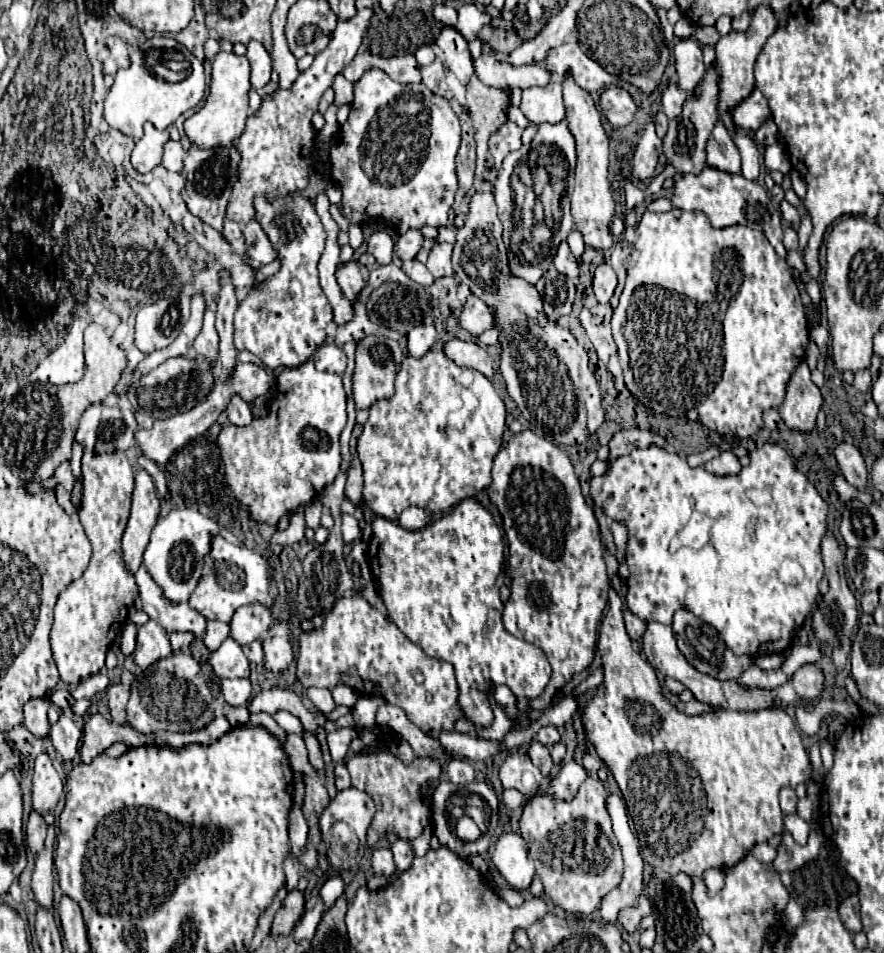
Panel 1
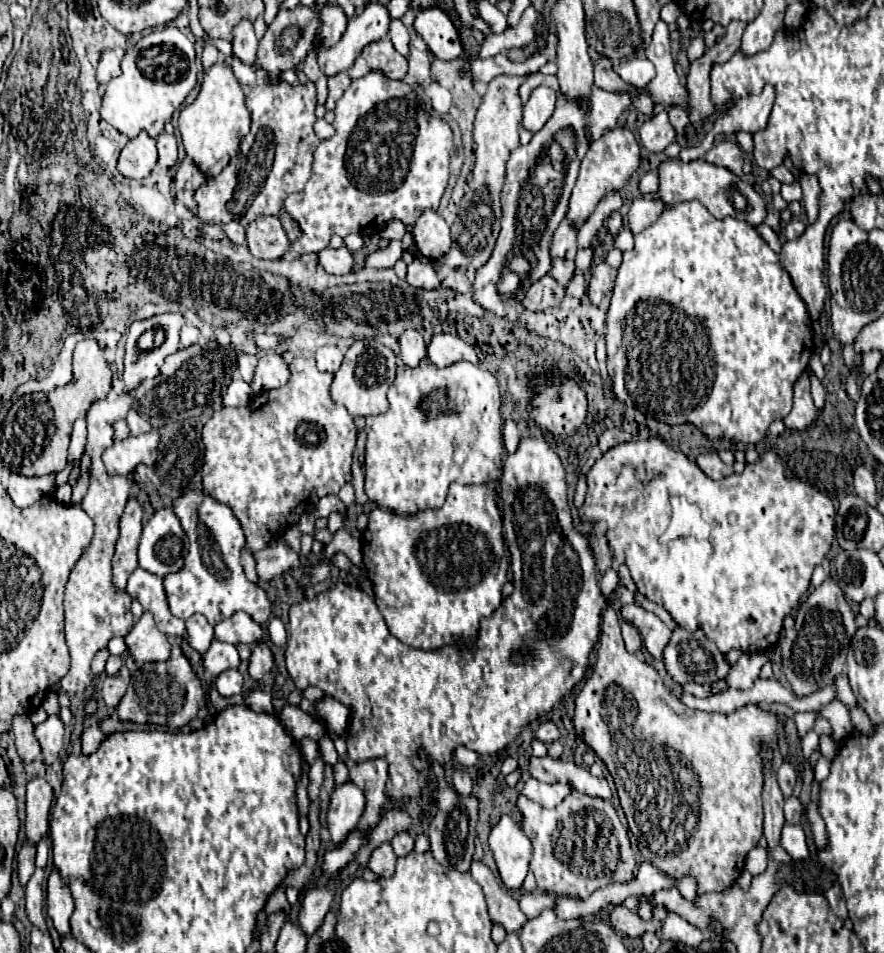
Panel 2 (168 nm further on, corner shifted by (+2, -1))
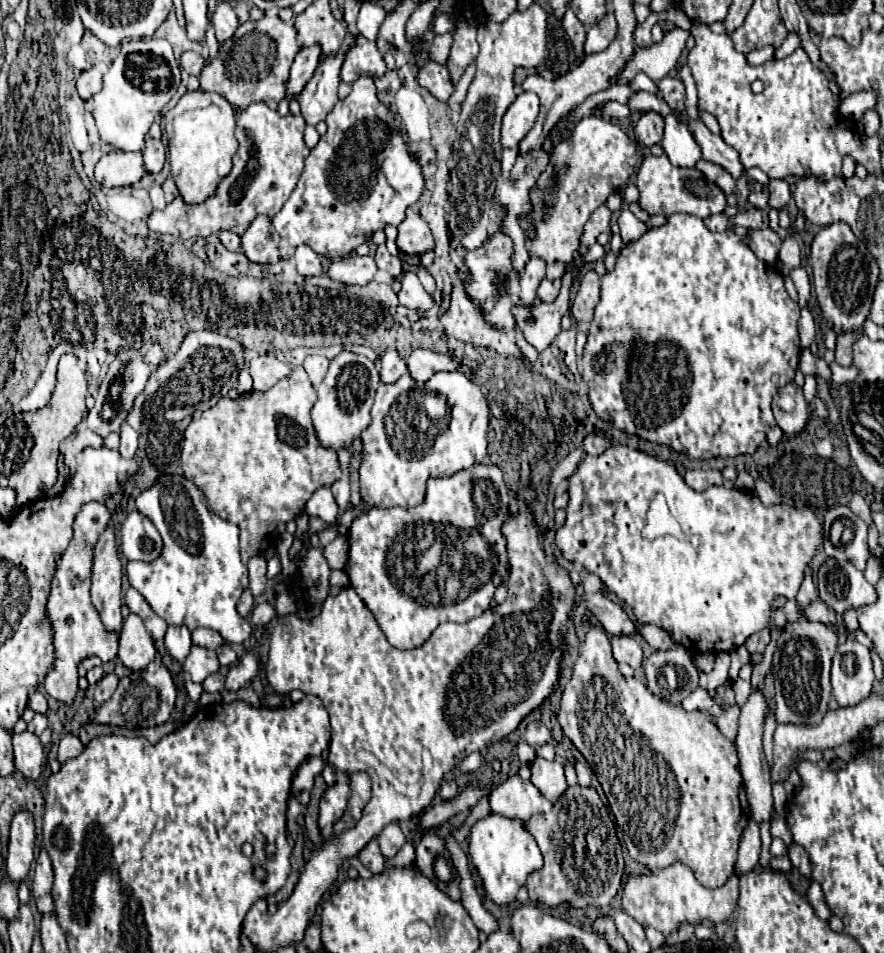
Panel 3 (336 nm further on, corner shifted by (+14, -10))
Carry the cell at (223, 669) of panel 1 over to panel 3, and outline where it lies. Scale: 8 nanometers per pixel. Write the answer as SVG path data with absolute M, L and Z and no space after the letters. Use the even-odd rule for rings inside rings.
M192 646L190 654L184 662L184 670L190 674L192 682L204 682L204 678L208 678L216 670L220 670L218 654L214 650L202 648L202 646Z

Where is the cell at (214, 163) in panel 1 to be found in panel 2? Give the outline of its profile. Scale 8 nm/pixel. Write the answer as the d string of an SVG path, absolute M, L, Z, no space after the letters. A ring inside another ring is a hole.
M184 157L182 163L178 165L176 179L174 179L176 199L180 203L184 203L190 211L196 209L196 203L194 203L192 195L194 195L194 189L198 189L204 181L206 181L206 177L196 169L196 165L192 165L192 161L188 161L188 157Z

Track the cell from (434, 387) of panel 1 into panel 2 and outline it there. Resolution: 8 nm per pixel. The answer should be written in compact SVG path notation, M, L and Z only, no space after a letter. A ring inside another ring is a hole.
M426 357L418 367L408 369L406 365L398 365L396 379L388 391L390 409L384 415L366 417L366 495L382 509L390 509L394 513L416 513L420 509L438 509L446 501L448 485L458 481L464 485L472 483L488 483L492 479L502 477L502 415L500 415L500 393L498 381L490 371L480 369L472 363L456 363L446 369L438 369ZM432 389L448 389L448 397L456 401L456 413L444 413L444 417L436 417L436 421L428 421L424 417L424 409L420 409L420 401L432 393Z

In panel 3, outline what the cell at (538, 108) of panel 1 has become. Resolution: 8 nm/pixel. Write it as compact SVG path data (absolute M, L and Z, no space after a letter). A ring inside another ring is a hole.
M522 92L502 118L502 146L518 148L528 130L536 124L540 112L540 100L532 92Z

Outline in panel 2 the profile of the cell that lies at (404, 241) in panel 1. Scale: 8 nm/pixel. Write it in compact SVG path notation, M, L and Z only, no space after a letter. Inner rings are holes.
M392 241L388 247L366 255L364 265L370 269L388 269L388 267L394 267L394 263L398 259L402 259L402 253L404 253L404 249L402 249L400 241Z

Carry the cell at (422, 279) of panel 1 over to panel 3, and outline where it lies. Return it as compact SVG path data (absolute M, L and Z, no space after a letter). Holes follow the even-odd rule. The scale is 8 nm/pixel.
M406 272L402 276L402 290L398 292L398 298L400 298L402 306L418 310L418 312L428 310L434 304L432 296L422 288L422 284L414 272Z

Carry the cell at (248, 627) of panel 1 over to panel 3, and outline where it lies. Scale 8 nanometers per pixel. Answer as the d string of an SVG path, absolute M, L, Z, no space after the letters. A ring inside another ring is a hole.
M196 628L192 632L192 642L196 646L204 646L204 648L212 648L212 650L218 650L224 644L220 634L216 634L216 630L208 630L208 628Z

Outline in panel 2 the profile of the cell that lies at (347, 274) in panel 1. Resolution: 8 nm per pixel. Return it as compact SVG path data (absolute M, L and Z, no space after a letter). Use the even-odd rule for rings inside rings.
M322 249L318 253L318 263L324 267L326 273L332 273L332 275L346 275L352 271L352 255L348 249Z

